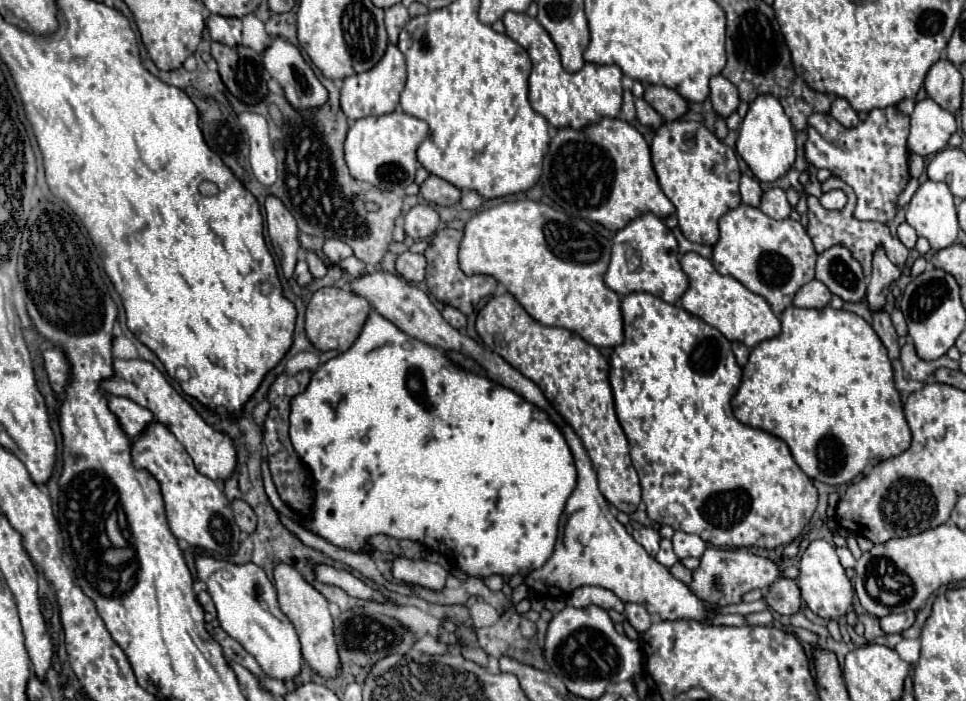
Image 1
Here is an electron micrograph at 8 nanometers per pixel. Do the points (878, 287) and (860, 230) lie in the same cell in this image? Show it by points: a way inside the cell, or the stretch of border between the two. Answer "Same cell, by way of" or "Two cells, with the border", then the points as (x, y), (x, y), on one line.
Two cells, with the border (869, 277), (872, 271), (873, 253), (878, 246), (883, 246), (891, 263), (894, 263), (901, 269)

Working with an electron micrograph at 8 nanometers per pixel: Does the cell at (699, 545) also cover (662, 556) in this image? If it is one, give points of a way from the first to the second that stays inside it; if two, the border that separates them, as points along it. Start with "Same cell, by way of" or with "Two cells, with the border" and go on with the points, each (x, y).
Two cells, with the border (671, 539), (673, 551), (677, 554), (679, 561)

